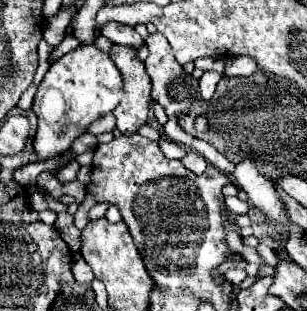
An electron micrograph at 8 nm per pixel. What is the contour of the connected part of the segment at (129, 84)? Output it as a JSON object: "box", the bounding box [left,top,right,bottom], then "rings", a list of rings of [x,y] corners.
{"box":[109,44,151,134],"rings":[[[113,44],[109,50],[115,66],[121,70],[125,88],[123,100],[113,110],[117,118],[117,128],[123,134],[133,134],[141,124],[147,122],[149,100],[151,100],[151,80],[145,72],[145,64],[137,58],[135,48]]]}

